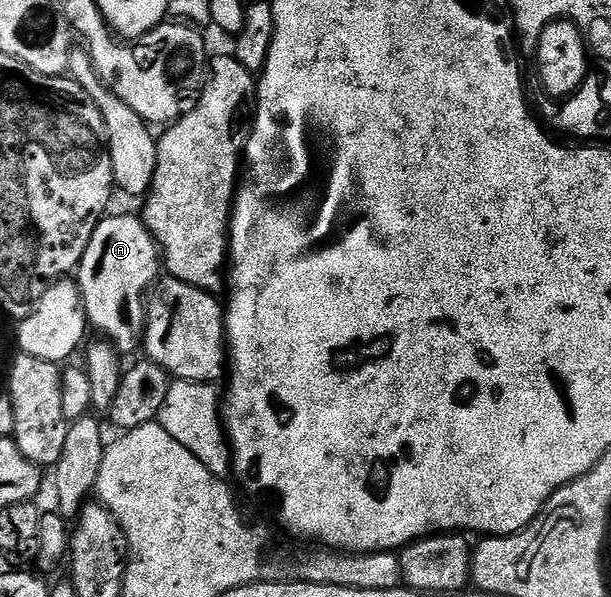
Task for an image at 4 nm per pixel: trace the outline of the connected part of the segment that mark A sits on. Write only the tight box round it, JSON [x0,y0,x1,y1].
[76,215,160,353]

